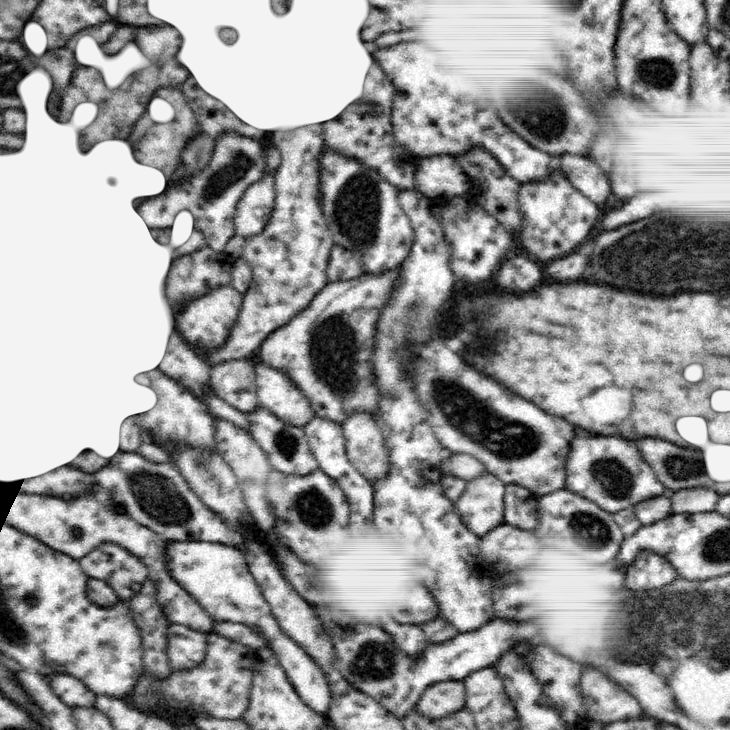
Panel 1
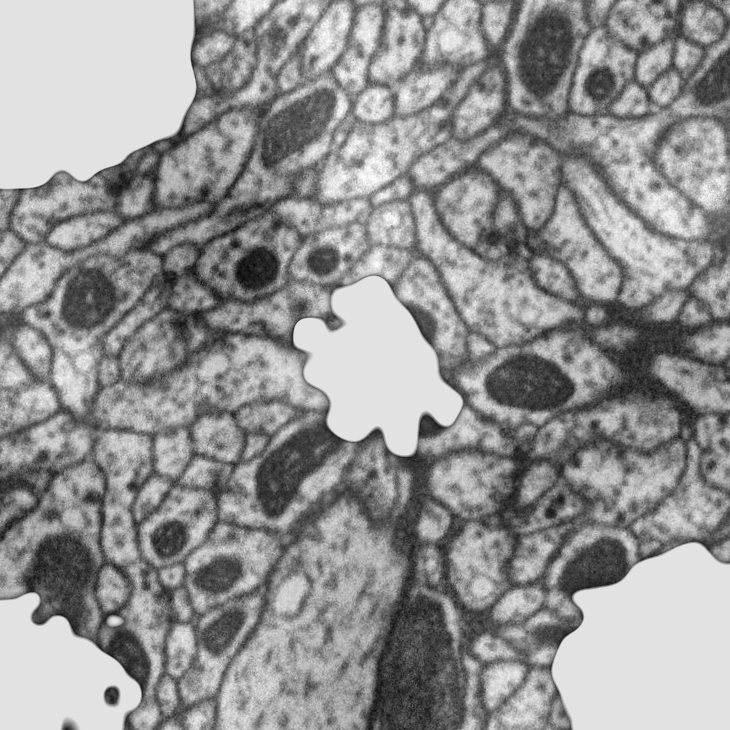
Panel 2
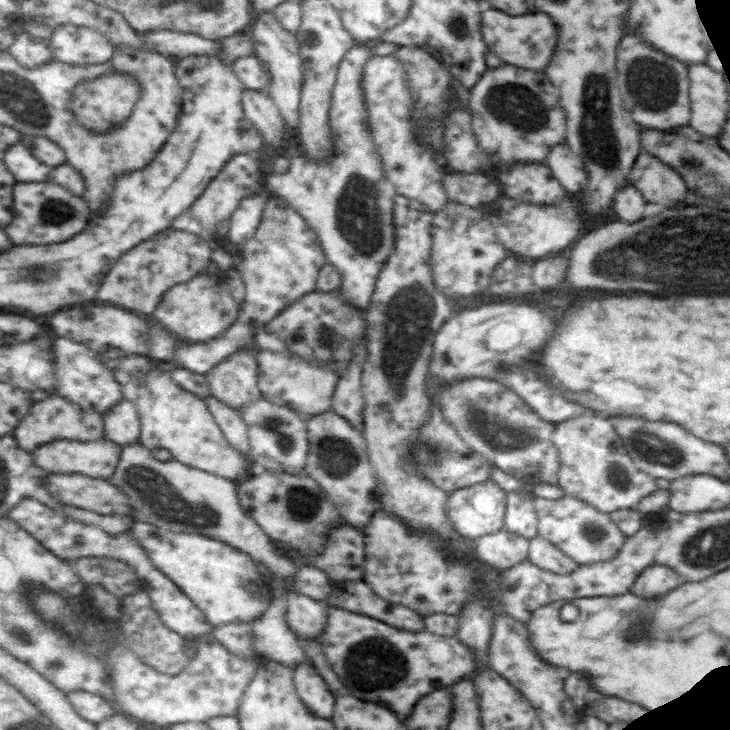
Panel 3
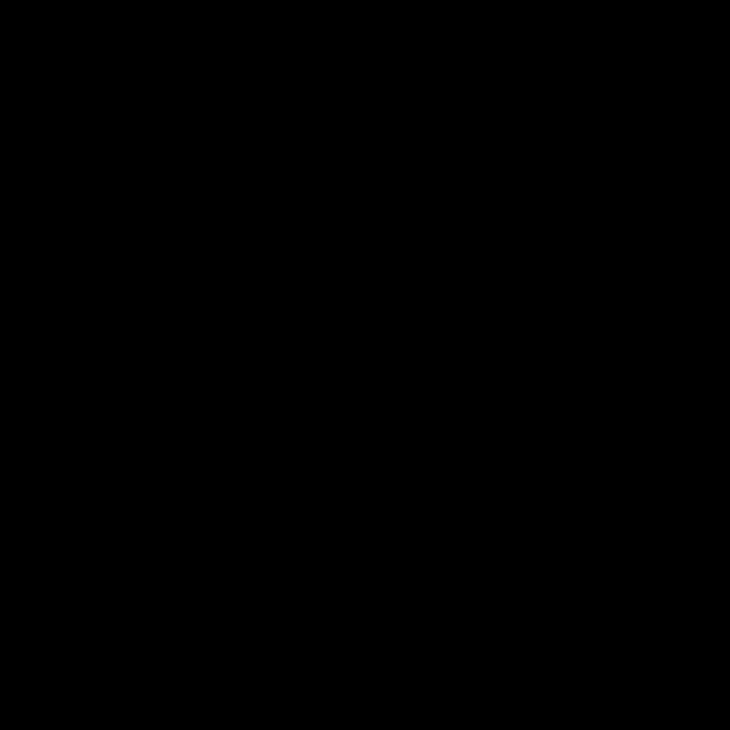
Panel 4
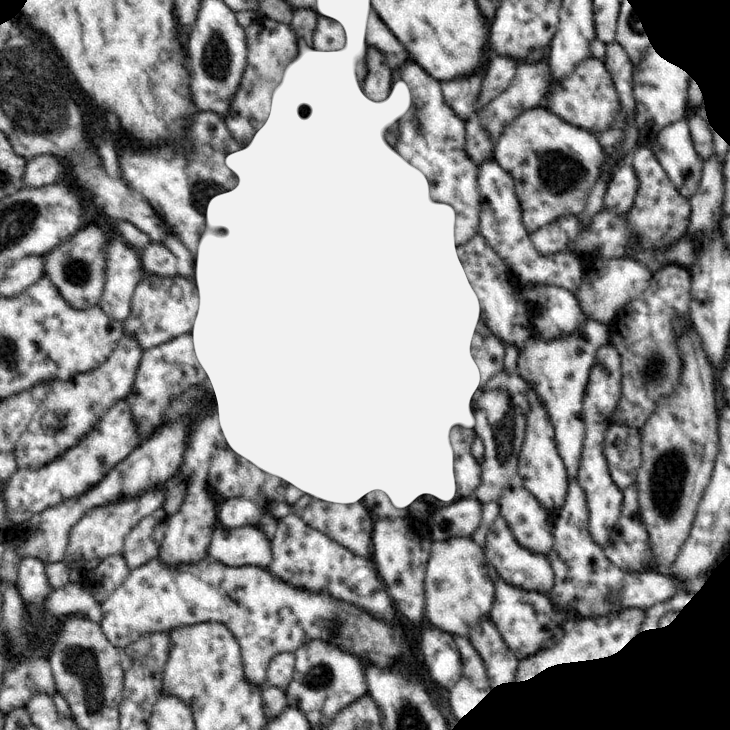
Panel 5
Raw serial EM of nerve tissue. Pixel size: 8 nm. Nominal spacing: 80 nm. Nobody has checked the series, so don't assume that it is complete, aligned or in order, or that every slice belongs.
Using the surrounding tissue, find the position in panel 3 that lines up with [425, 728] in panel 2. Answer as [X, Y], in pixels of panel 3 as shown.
[717, 235]

